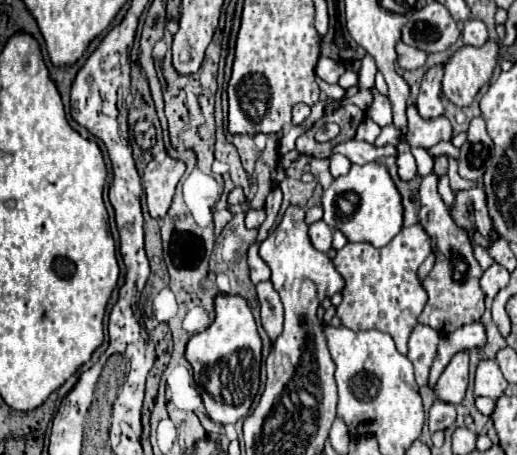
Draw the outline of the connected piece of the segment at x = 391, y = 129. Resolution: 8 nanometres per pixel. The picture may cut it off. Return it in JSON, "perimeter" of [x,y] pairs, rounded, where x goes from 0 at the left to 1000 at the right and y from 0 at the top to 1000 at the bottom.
{"perimeter":[[[756,273],[756,277],[745,277],[745,281],[737,286],[737,295],[733,295],[733,303],[721,312],[721,321],[737,325],[737,321],[749,321],[749,316],[764,316],[764,312],[772,312],[772,290],[768,290],[764,277]]]}

